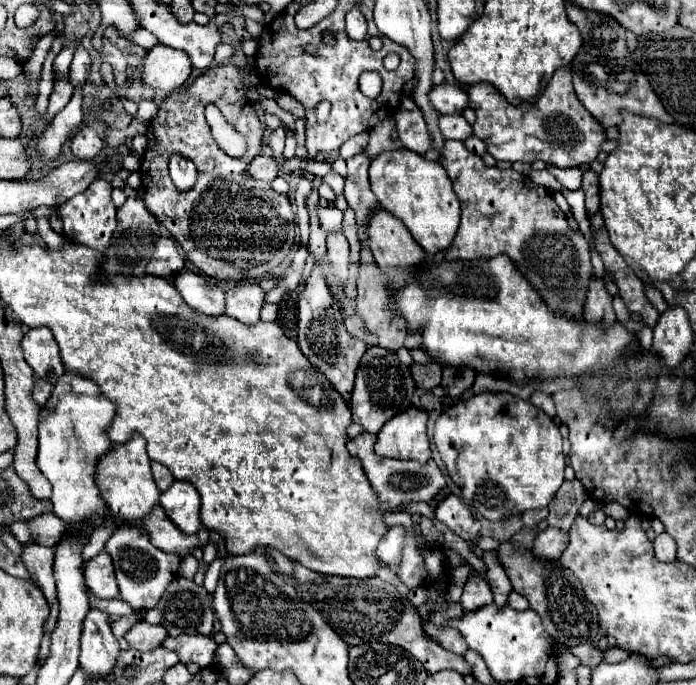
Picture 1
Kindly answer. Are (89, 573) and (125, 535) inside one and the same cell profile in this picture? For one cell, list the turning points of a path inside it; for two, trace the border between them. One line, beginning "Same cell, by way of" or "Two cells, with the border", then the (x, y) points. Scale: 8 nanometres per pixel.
Two cells, with the border (105, 549), (108, 551), (109, 557), (112, 557), (113, 560), (115, 575), (117, 578), (117, 585), (119, 586), (119, 598)

